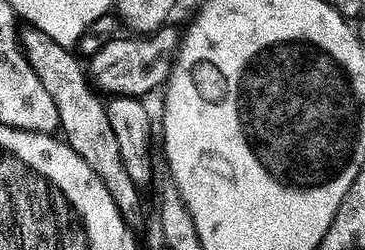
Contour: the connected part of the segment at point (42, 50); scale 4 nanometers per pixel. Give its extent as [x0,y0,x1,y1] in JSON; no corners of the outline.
[20,27,141,221]

